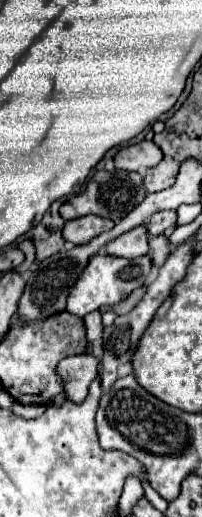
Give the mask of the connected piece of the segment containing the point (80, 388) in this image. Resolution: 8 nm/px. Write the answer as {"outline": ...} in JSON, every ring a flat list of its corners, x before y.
{"outline":[[89,353,71,355,59,363,57,373,63,381,63,393,69,401,81,403,87,397,89,383,97,377,97,367,99,359]]}

